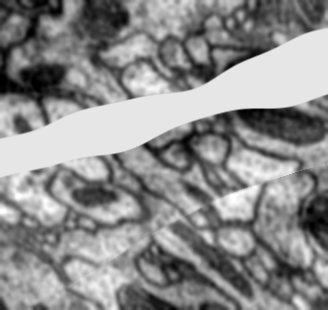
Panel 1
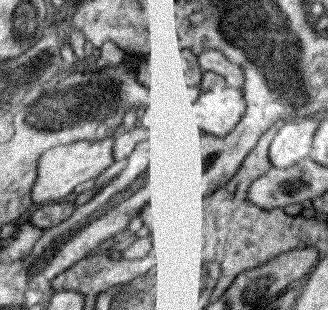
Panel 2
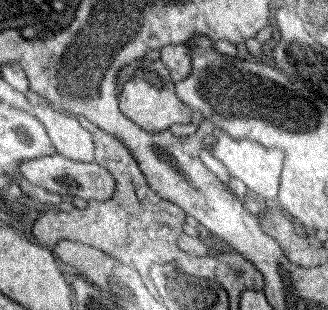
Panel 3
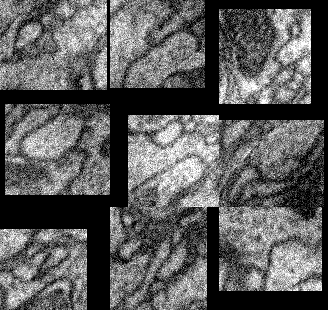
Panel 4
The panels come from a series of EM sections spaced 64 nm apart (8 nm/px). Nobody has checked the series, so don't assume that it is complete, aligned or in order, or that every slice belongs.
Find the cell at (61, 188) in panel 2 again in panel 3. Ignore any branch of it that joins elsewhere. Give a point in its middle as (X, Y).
(245, 160)

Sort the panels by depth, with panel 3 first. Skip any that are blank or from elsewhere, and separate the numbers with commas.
3, 2, 1, 4

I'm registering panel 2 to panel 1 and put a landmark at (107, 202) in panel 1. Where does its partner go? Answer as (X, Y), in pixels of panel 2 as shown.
(267, 194)

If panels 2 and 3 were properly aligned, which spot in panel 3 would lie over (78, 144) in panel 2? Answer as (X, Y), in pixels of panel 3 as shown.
(262, 144)

